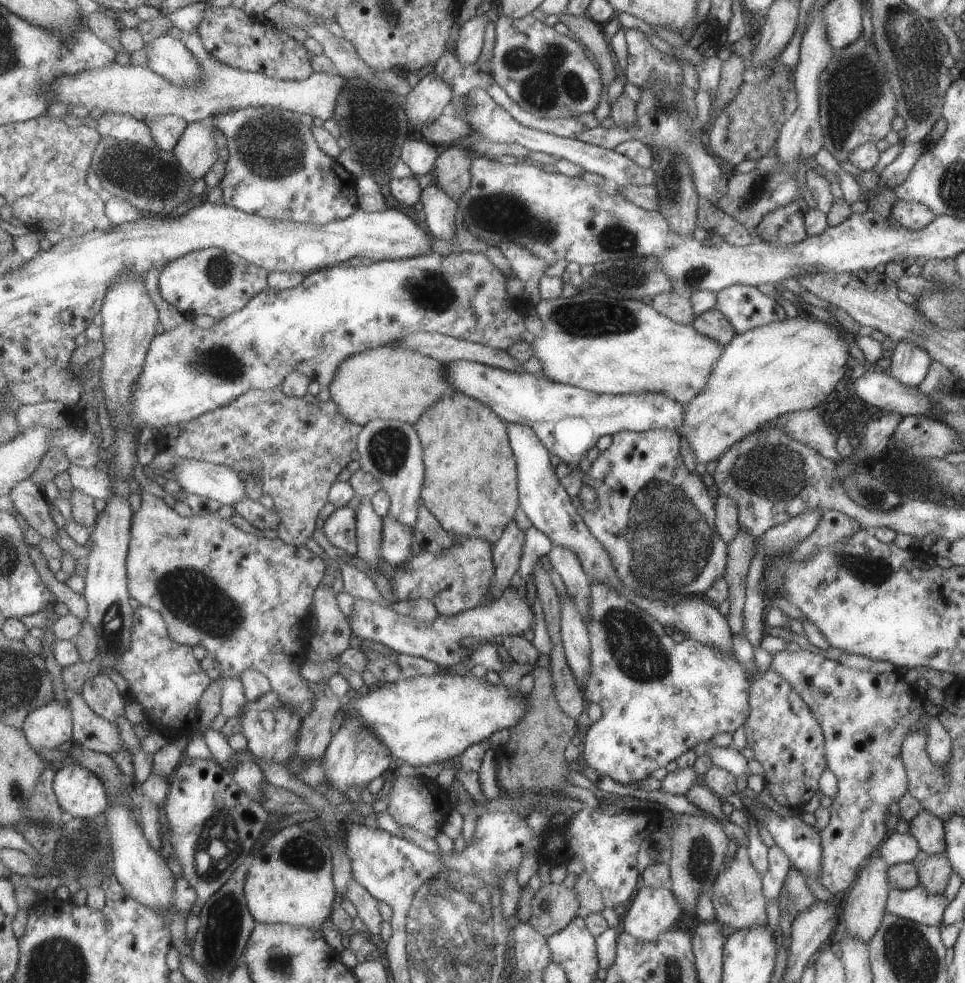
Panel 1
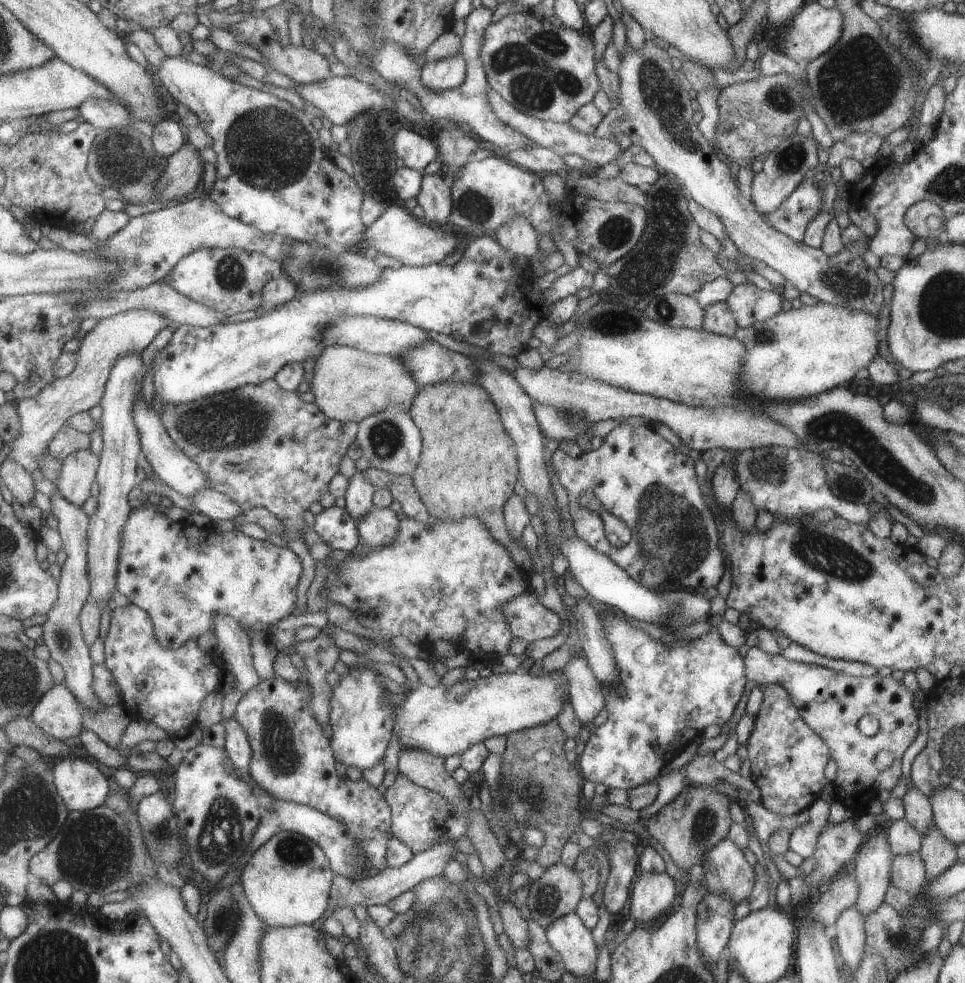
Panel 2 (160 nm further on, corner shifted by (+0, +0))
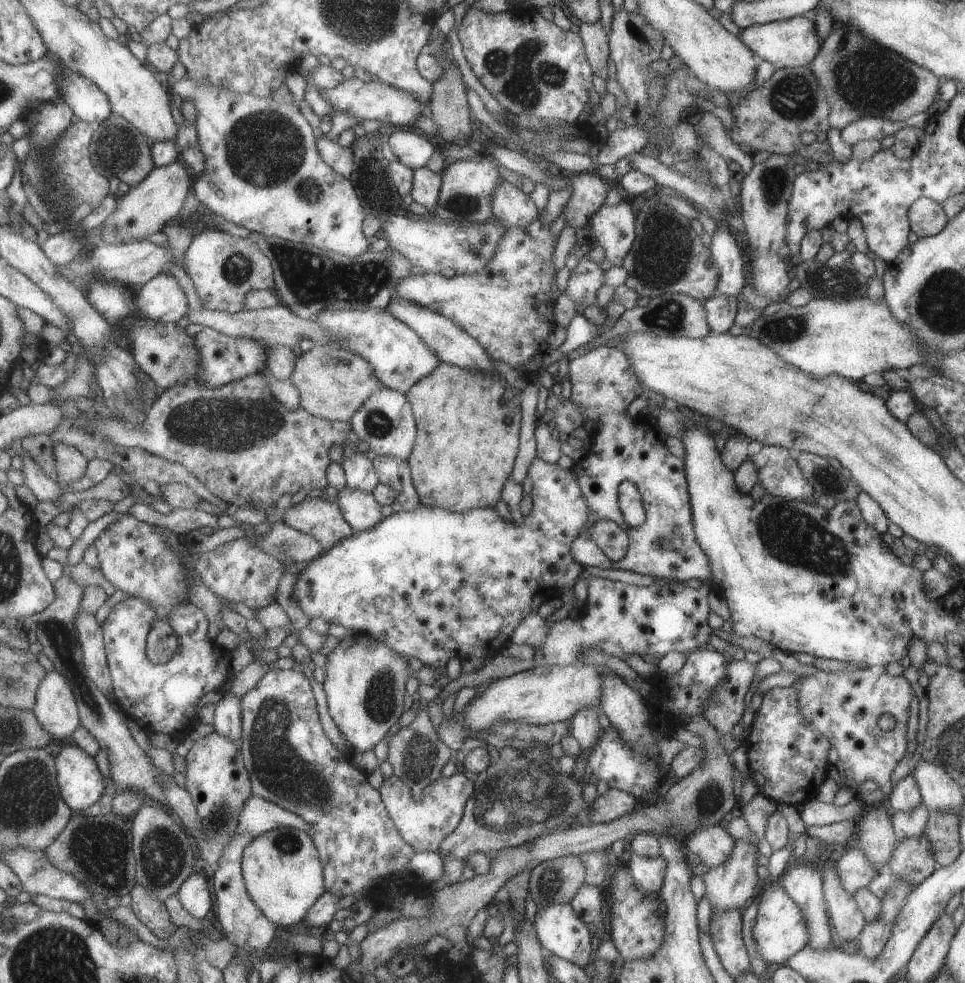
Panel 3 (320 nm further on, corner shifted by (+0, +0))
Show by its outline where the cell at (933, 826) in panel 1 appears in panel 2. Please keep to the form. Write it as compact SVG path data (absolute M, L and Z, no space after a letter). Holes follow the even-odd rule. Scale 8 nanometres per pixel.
M911 786L901 798L904 810L904 819L922 836L924 830L933 825L932 810L927 798L917 787Z

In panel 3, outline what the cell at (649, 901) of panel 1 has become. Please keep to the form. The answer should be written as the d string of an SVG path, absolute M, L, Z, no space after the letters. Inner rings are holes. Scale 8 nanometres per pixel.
M632 852L625 856L629 858L625 864L634 885L644 893L658 894L666 871L665 859L660 854L649 858Z

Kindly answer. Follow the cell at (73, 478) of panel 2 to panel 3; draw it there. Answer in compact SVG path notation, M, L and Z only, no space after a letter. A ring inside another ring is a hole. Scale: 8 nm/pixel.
M57 441L54 444L59 481L66 486L85 476L89 459L76 446Z

